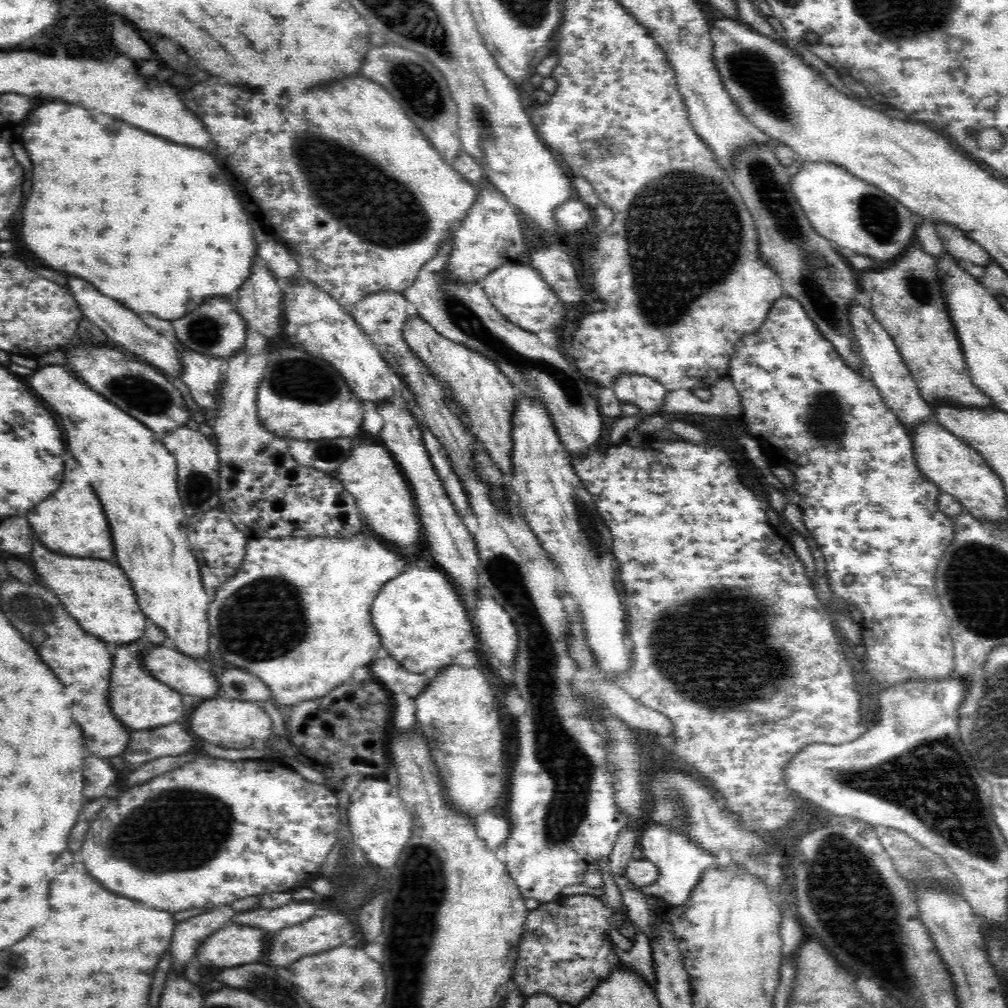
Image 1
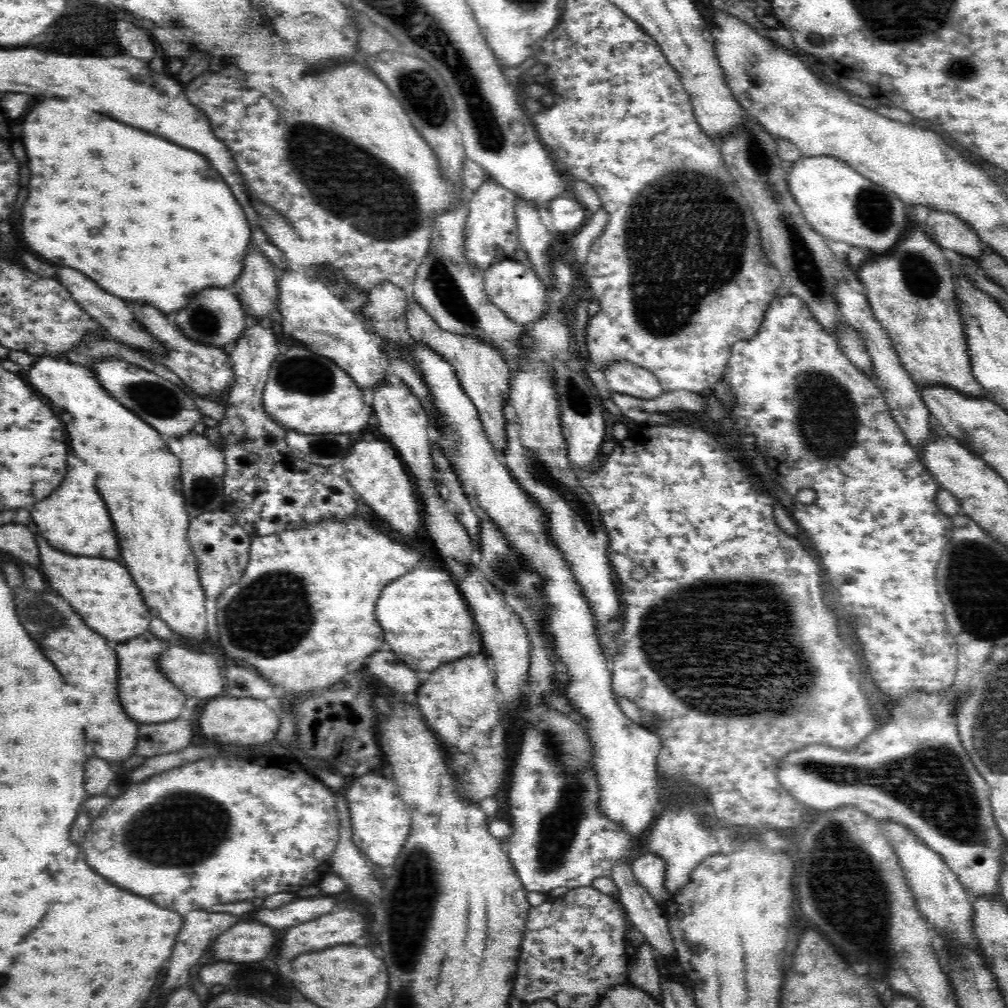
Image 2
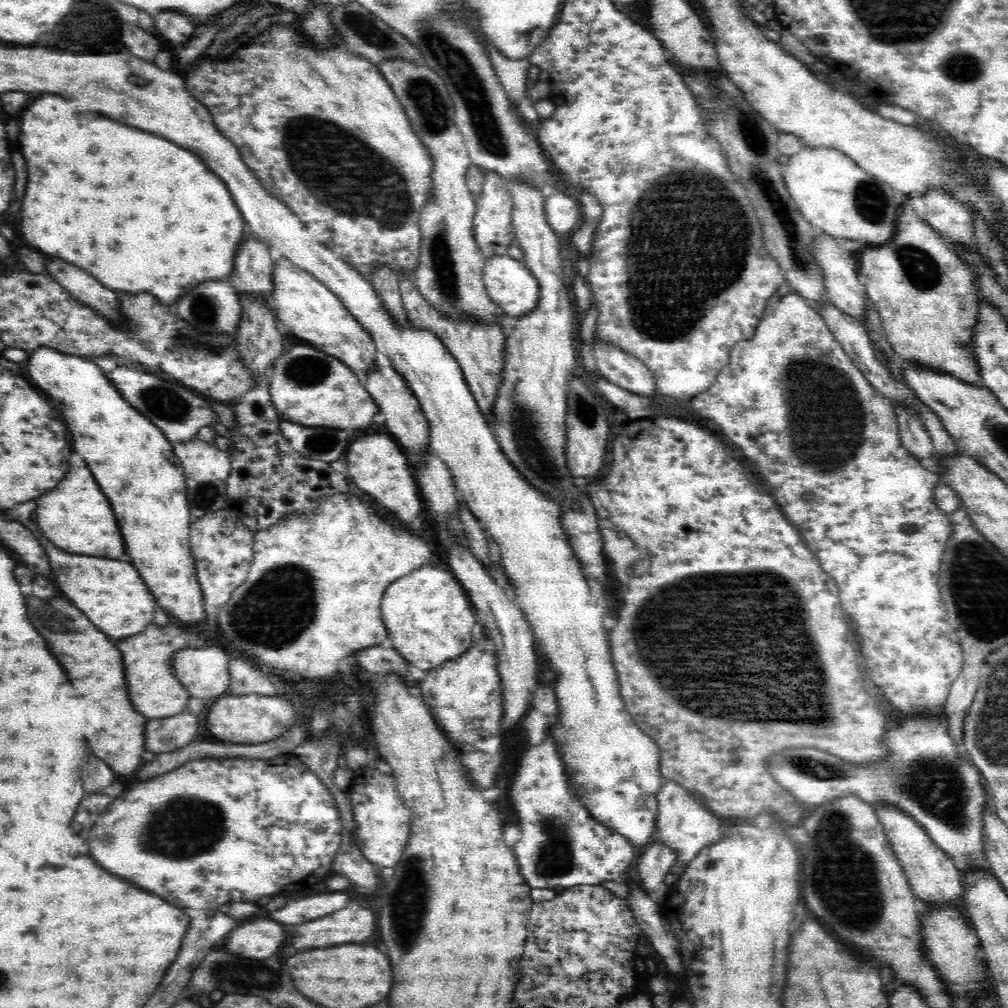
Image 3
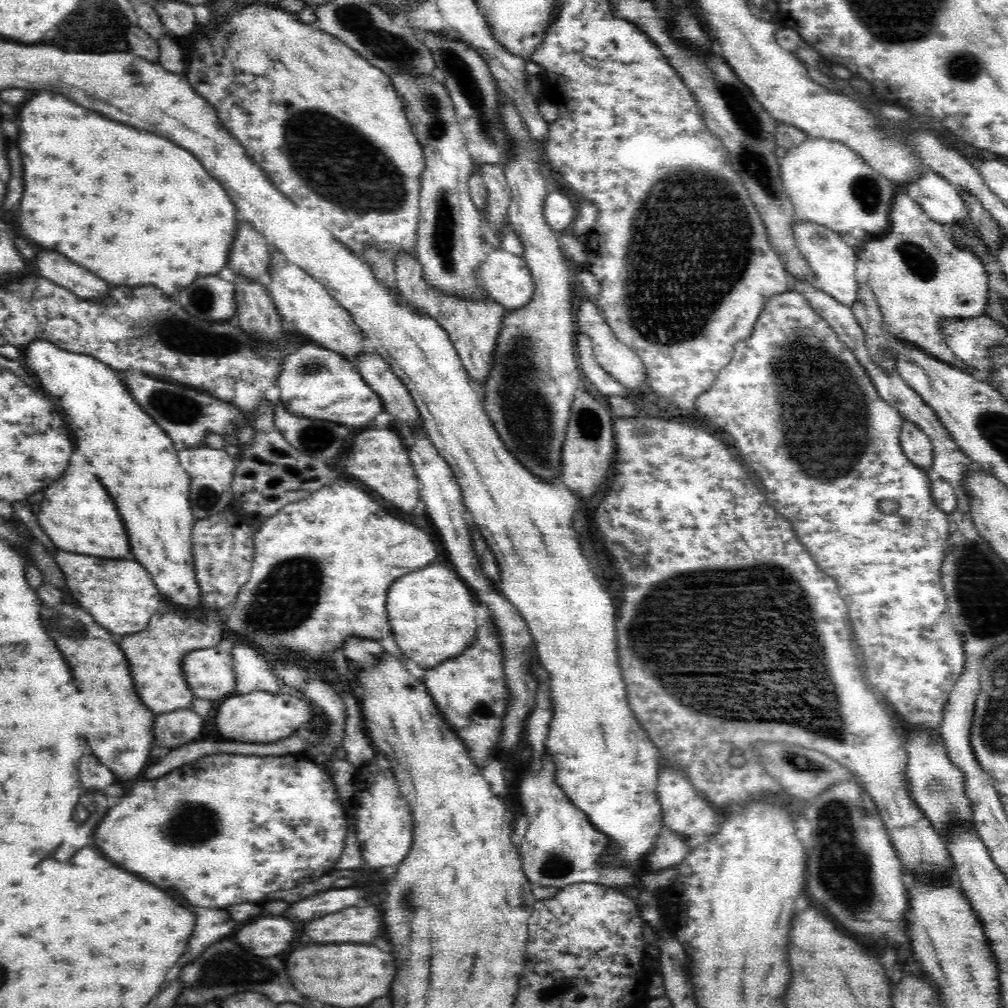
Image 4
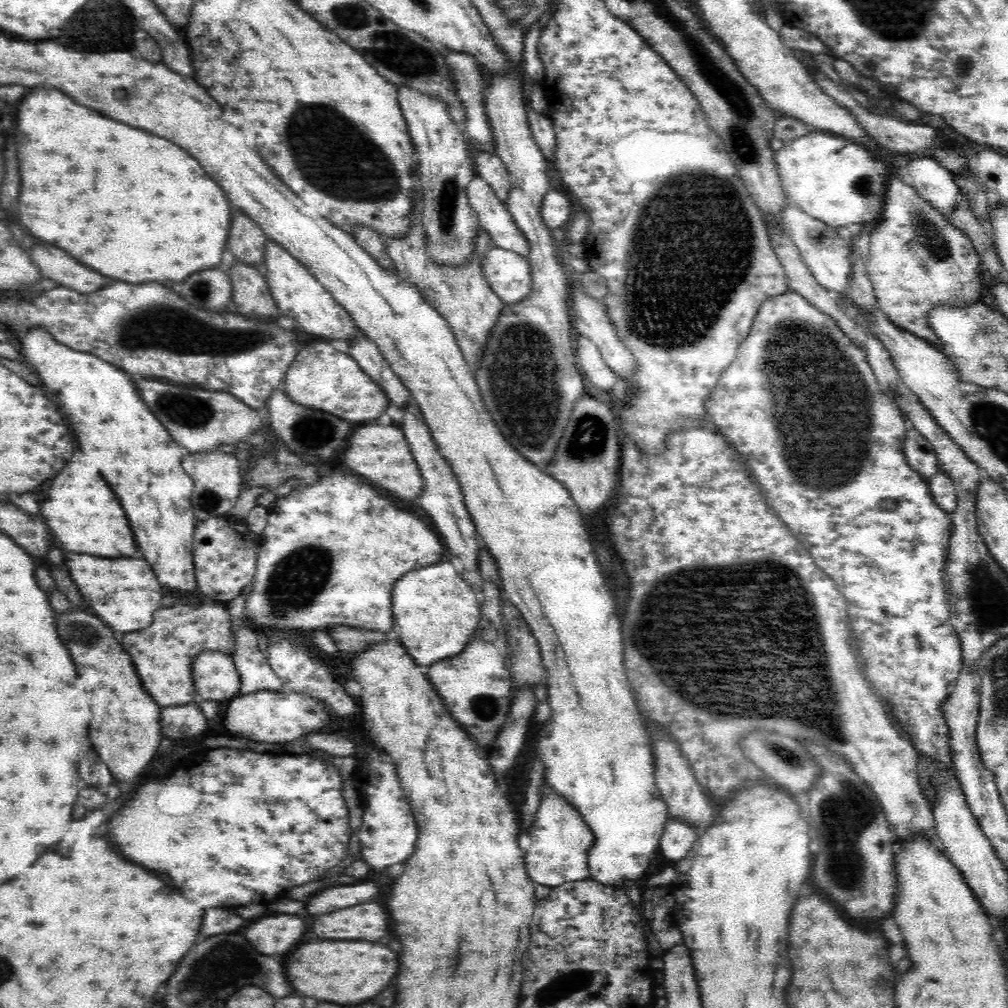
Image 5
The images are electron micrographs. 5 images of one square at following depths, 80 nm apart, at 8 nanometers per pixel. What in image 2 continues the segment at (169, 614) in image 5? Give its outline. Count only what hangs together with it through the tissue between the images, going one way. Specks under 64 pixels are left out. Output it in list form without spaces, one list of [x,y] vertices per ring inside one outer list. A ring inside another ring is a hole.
[[[146,632],[142,636],[137,636],[138,640],[128,640],[126,644],[120,644],[116,648],[118,652],[118,660],[120,660],[120,702],[126,708],[128,716],[132,718],[131,722],[140,724],[140,726],[169,723],[182,716],[184,704],[188,697],[170,679],[163,678],[155,660],[163,649],[174,646],[176,641],[172,638],[162,639],[152,636],[152,633]]]

